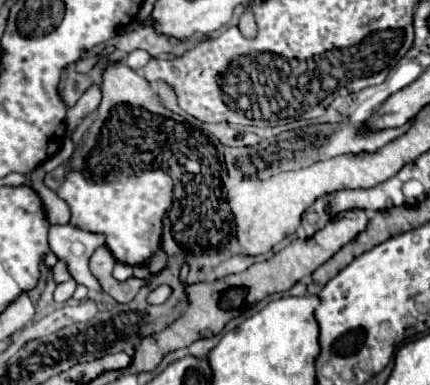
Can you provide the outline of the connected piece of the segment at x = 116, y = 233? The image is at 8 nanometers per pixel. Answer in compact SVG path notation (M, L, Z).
M147 170L141 176L129 176L119 182L109 182L109 184L97 184L97 182L87 182L81 174L69 172L57 194L69 204L71 208L71 226L87 230L87 232L97 232L107 236L107 248L113 252L113 256L119 262L125 264L143 264L159 246L161 246L161 216L169 208L171 194L173 194L173 180L163 172L163 170Z

